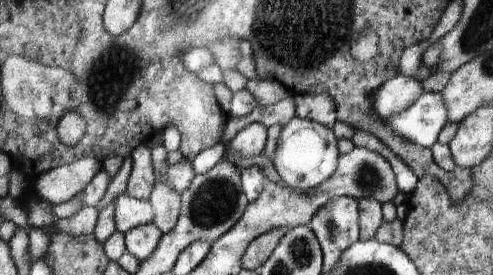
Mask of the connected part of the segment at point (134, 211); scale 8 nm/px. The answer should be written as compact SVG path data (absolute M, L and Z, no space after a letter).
M121 194L116 199L115 221L121 233L127 233L127 231L131 231L135 227L153 223L155 211L151 207L149 200L133 199L133 197L129 197L127 194Z

